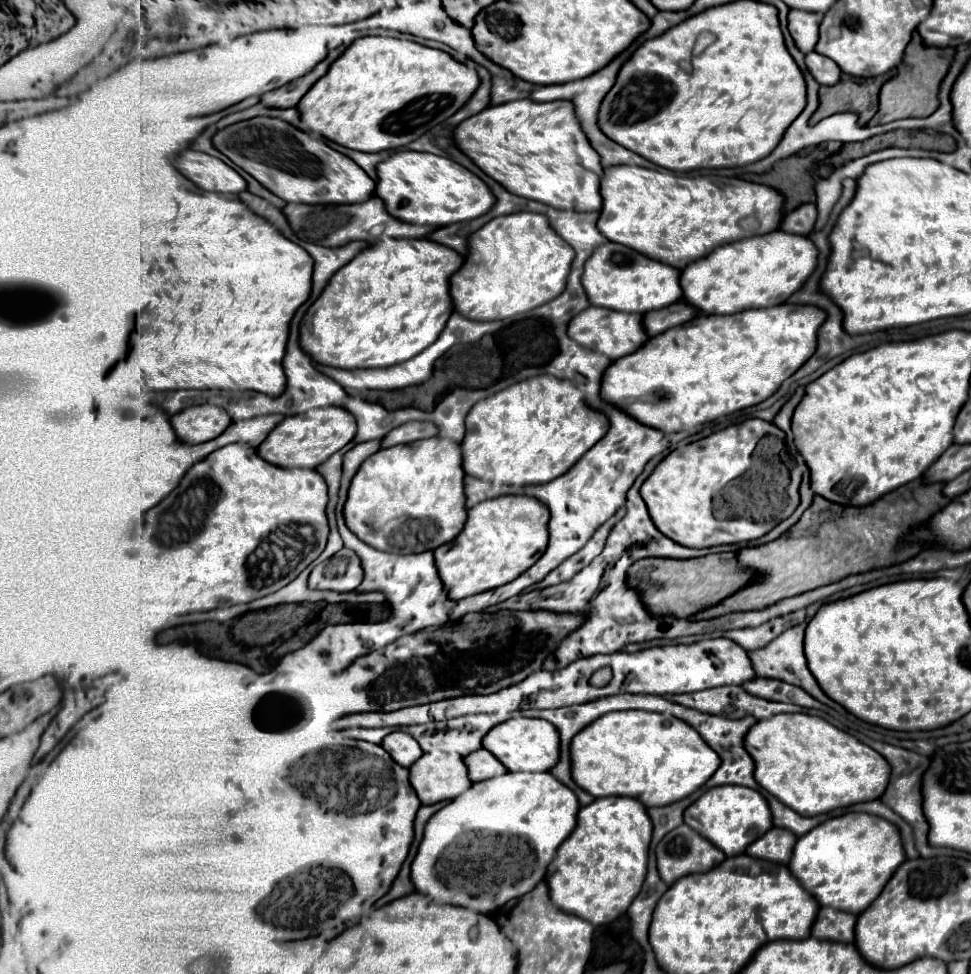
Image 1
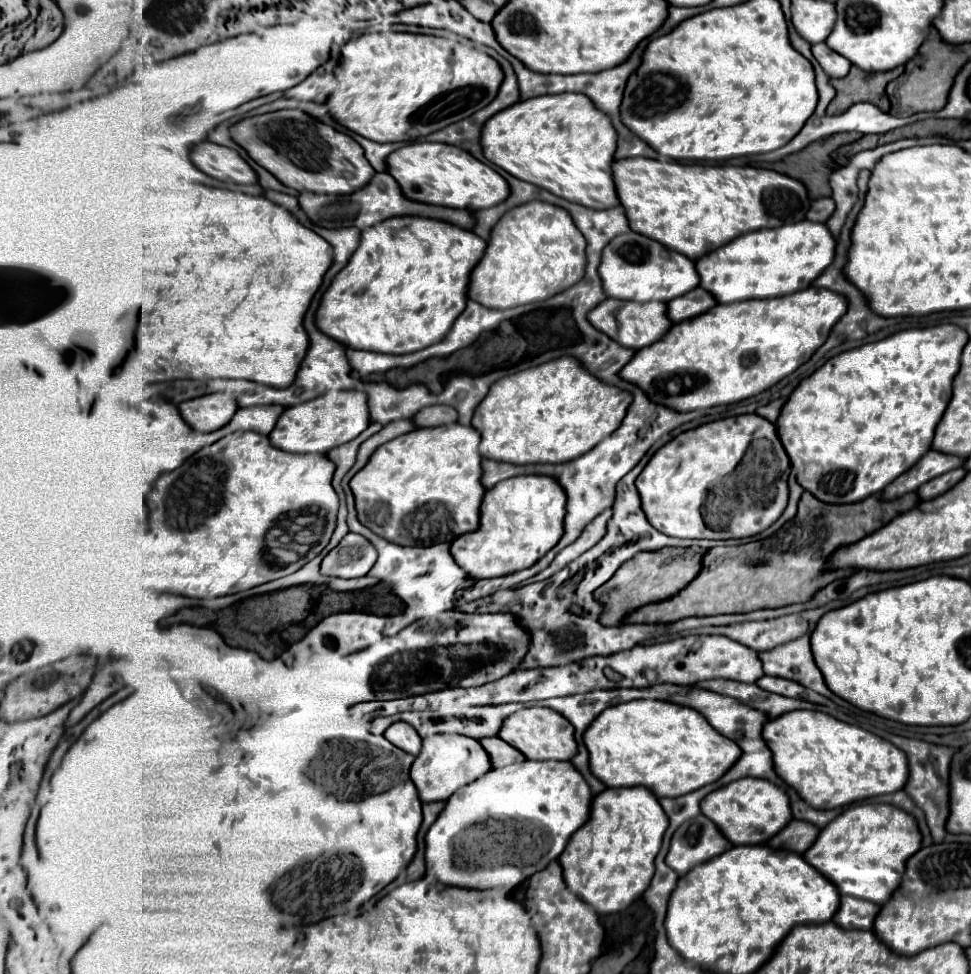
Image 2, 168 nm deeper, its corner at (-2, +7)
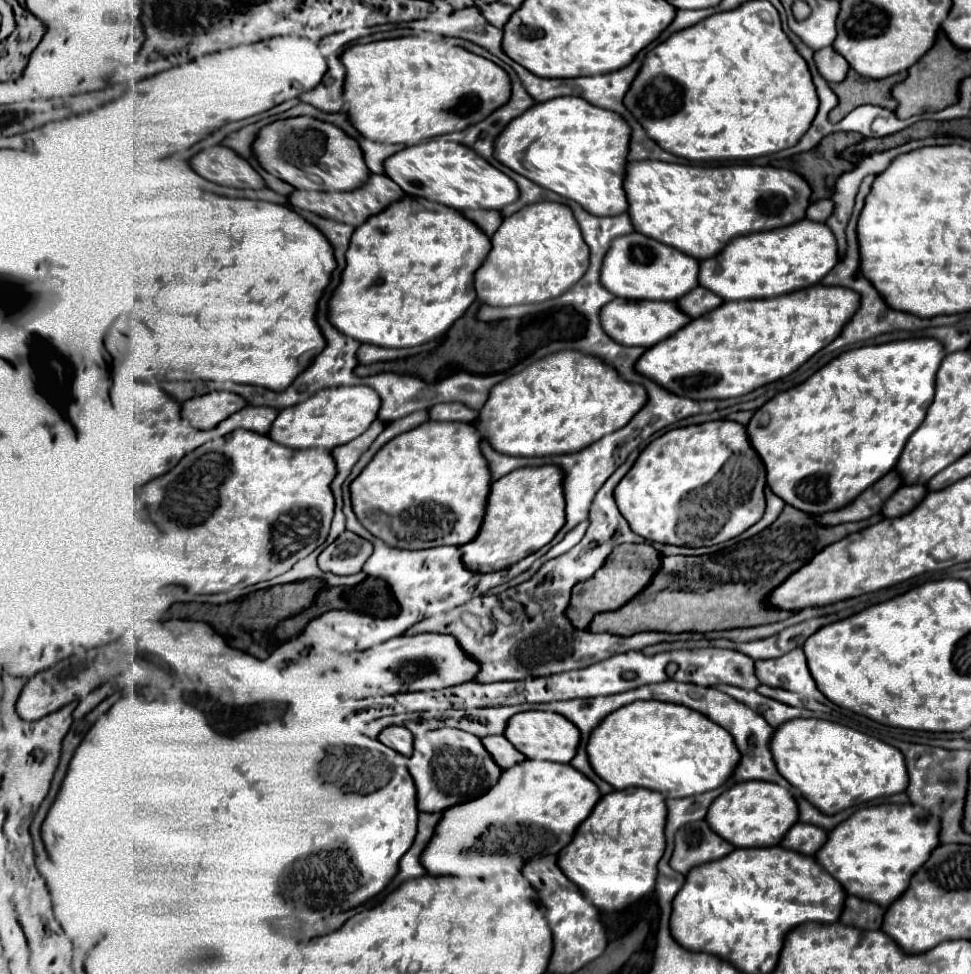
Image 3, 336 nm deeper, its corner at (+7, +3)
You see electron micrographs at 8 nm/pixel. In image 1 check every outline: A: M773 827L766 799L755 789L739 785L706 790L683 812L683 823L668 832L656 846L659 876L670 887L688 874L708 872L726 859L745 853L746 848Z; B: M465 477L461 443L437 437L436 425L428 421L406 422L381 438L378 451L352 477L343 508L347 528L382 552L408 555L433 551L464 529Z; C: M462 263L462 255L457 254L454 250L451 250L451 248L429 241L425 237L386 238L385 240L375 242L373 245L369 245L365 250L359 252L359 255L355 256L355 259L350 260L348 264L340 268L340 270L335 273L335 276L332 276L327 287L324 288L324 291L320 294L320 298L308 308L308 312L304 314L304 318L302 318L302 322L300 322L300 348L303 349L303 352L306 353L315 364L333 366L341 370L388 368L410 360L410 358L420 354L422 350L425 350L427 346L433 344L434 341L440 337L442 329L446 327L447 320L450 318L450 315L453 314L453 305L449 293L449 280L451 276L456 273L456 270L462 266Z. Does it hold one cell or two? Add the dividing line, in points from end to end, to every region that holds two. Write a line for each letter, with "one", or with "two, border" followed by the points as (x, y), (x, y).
A: two, border (682, 823), (686, 823), (705, 839), (710, 840), (726, 856)
B: two, border (436, 437), (416, 439), (408, 443), (381, 447), (379, 449)
C: one

